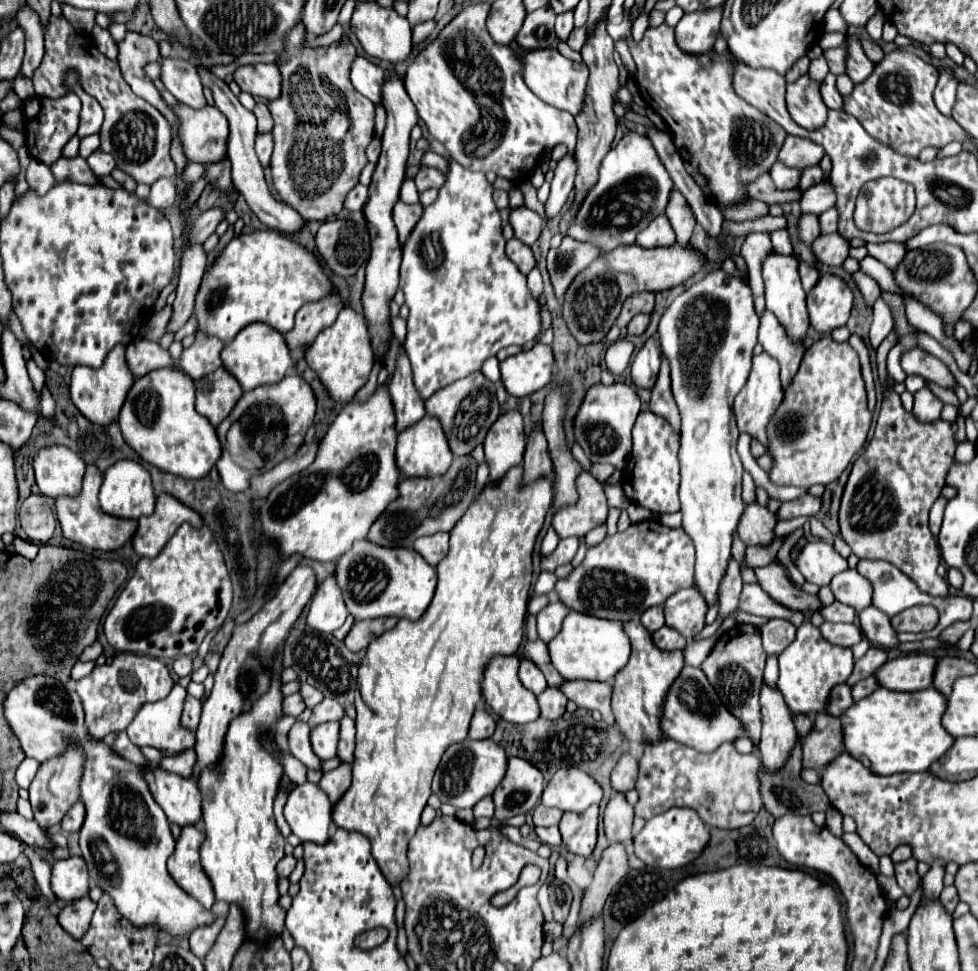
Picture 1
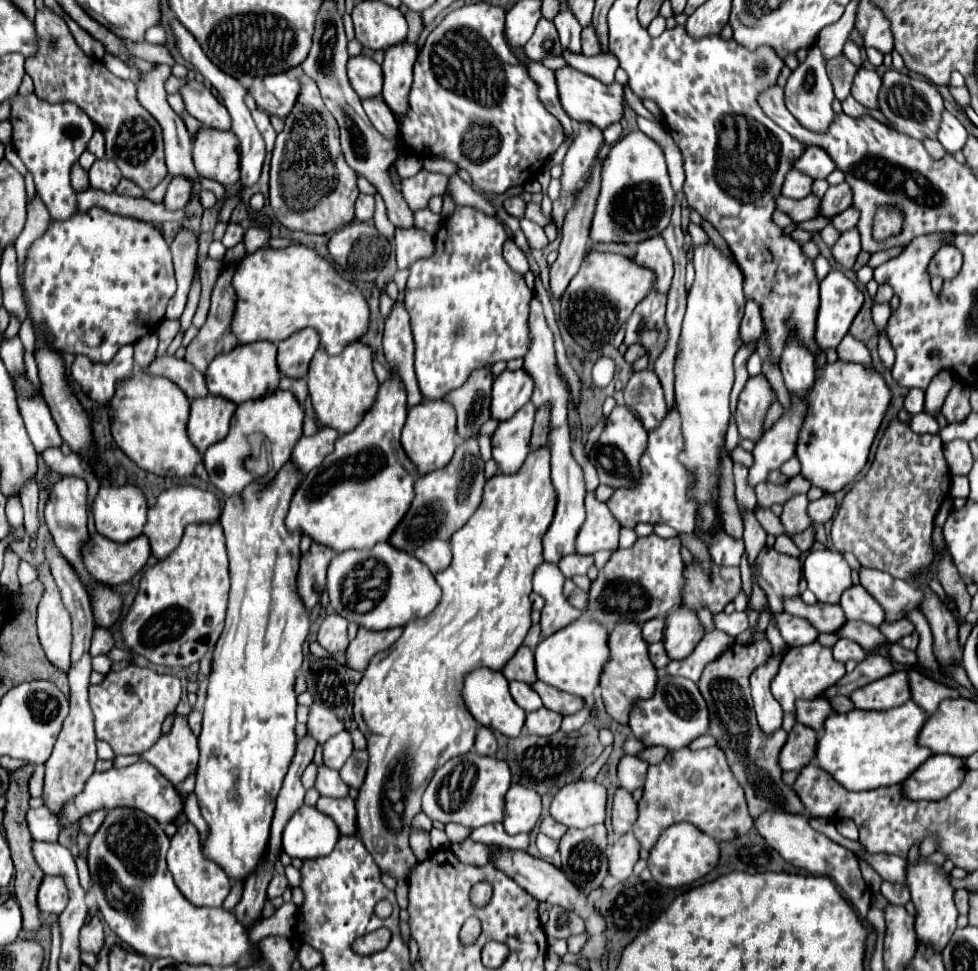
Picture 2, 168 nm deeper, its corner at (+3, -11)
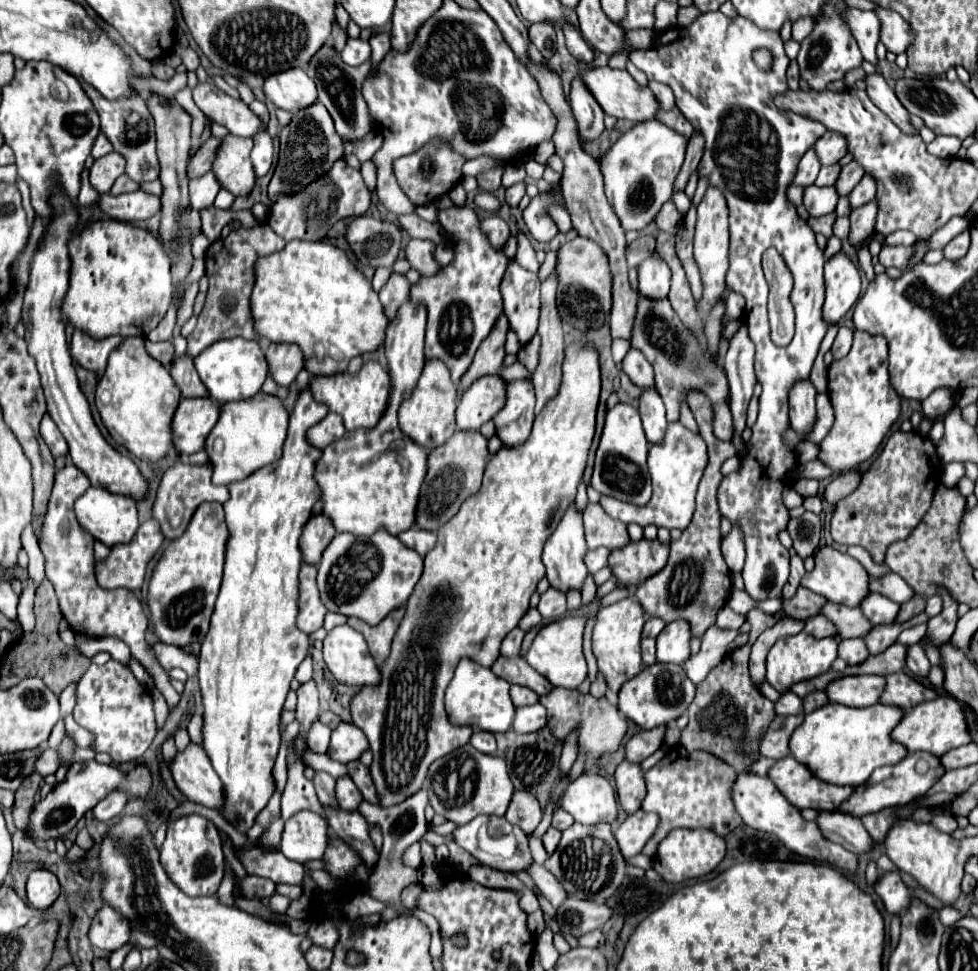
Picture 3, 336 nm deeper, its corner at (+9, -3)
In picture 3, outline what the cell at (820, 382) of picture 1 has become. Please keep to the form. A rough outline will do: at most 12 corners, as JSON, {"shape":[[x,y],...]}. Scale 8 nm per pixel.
{"shape":[[855,329],[829,367],[835,423],[819,459],[871,459],[901,413],[887,341]]}

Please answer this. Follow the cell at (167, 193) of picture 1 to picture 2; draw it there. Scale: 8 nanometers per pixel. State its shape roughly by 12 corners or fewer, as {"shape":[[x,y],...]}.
{"shape":[[173,179],[163,197],[167,211],[185,207],[189,193],[185,179]]}

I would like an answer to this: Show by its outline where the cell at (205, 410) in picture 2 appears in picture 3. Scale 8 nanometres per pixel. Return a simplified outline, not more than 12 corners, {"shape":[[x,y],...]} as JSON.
{"shape":[[181,399],[173,447],[181,455],[203,449],[219,407],[209,399]]}

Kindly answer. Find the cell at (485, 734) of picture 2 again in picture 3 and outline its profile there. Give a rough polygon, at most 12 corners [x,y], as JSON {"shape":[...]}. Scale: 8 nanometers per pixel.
{"shape":[[473,731],[471,745],[487,755],[497,751],[495,737]]}

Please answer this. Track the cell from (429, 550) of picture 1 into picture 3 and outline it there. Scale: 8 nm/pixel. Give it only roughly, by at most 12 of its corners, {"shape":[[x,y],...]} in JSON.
{"shape":[[417,529],[397,535],[407,547],[421,557],[433,549],[437,535]]}

